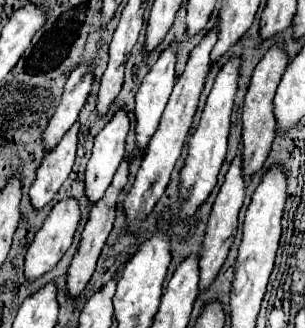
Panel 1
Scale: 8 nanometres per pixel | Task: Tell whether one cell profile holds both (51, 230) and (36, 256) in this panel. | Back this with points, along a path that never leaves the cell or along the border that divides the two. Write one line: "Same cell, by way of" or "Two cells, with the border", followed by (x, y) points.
Same cell, by way of (39, 243)

